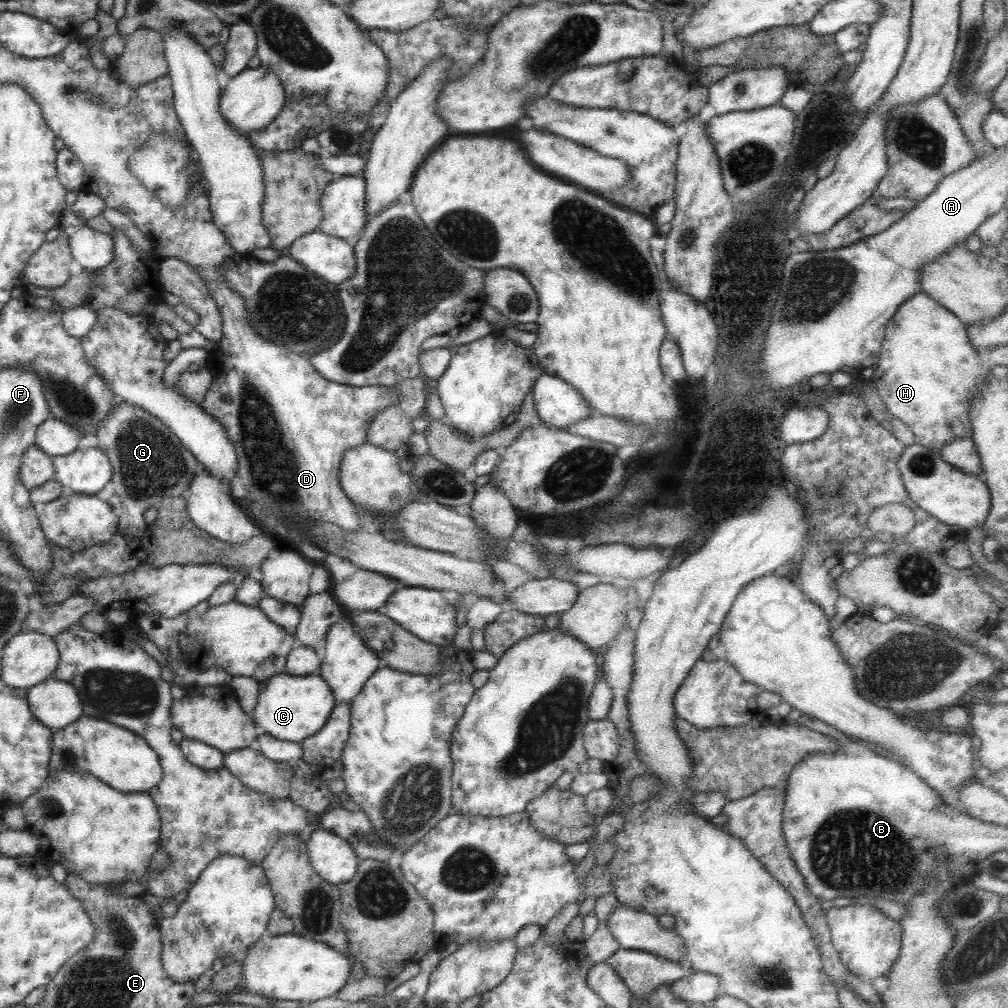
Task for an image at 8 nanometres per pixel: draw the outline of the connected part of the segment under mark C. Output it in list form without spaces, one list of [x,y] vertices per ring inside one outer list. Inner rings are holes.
[[[284,671],[259,681],[259,692],[250,716],[258,734],[300,743],[325,724],[336,705],[327,683],[318,675],[291,675]]]

